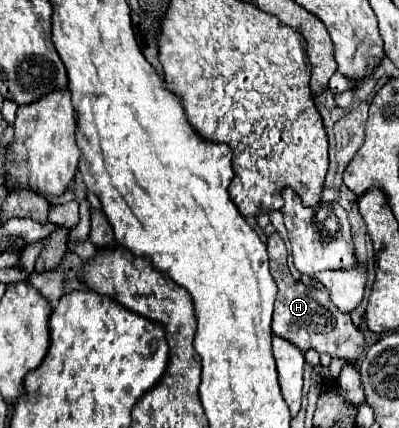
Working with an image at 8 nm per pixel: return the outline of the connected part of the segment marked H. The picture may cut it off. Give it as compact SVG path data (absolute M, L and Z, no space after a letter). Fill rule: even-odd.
M274 232L268 238L266 248L270 254L270 274L278 286L278 296L276 296L276 306L274 306L274 322L272 322L274 334L278 334L284 340L290 340L302 352L314 348L320 354L344 358L346 362L358 362L358 358L364 350L364 336L352 324L350 314L340 312L332 304L330 292L326 288L310 288L292 278L288 264L286 264L286 246L278 232Z

